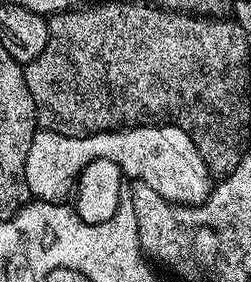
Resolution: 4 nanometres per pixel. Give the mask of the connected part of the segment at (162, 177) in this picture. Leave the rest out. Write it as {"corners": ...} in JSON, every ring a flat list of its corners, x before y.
{"corners":[[168,125,102,131,100,135,88,137,70,137,54,131,37,130,31,141,31,149,27,149,27,161,25,162,25,180,29,186,30,196,42,203,62,202,66,198,64,195,68,191,69,195,74,190,80,172,97,158,106,158,107,161,113,161,122,174,130,180,141,179,147,185,151,185,151,189,155,189,155,193,159,193,159,197,163,197,168,203,196,205,204,203,209,198,211,176,203,157,199,157,199,149,195,149,188,131]]}

